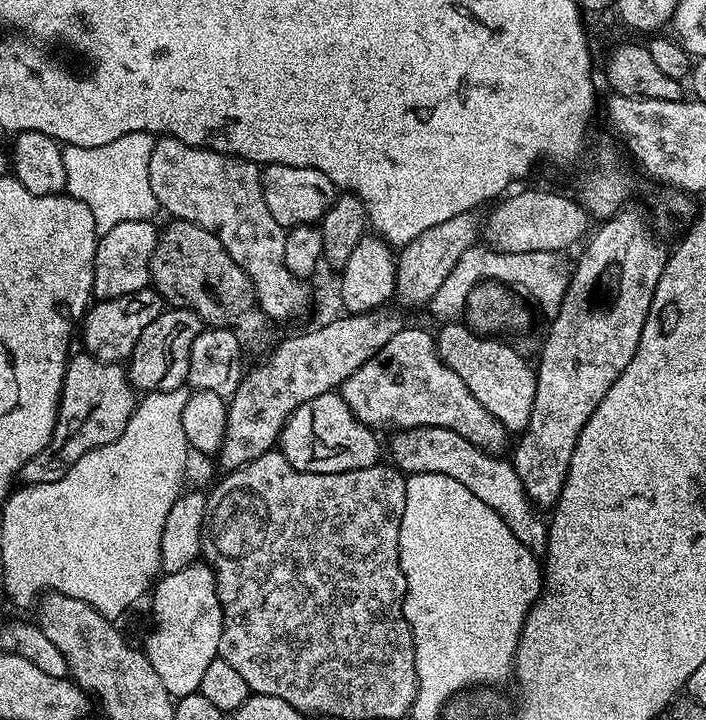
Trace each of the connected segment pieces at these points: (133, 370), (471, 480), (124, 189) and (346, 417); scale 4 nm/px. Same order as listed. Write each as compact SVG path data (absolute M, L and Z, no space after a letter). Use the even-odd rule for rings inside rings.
M169 307L160 312L158 318L154 318L154 322L150 322L146 330L142 330L142 338L138 338L126 361L128 381L137 393L169 392L185 387L190 366L190 350L194 346L194 338L198 338L198 334L205 327L200 316L188 308Z
M410 428L395 433L392 440L392 456L395 467L405 474L414 472L441 472L446 478L454 478L454 482L462 482L478 502L486 502L498 518L510 526L510 534L526 546L534 554L540 554L548 546L548 525L545 517L535 504L528 499L522 486L522 478L514 470L511 459L500 454L484 452L478 446L466 442L462 434L454 434L454 430L445 428Z
M135 132L114 138L114 142L106 142L106 146L83 148L70 144L63 149L67 195L90 206L97 233L114 230L118 222L152 220L155 217L158 205L154 190L150 190L150 154L155 145L153 133Z
M339 391L318 394L309 404L298 406L289 414L280 431L278 451L294 466L310 474L338 474L355 468L371 468L376 460L377 433L363 424L346 406Z

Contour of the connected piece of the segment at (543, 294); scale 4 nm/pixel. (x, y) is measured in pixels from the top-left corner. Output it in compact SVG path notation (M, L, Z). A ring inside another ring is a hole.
M474 246L466 250L462 258L458 258L458 263L454 265L454 270L450 270L446 282L438 286L434 298L428 301L427 311L432 311L437 316L437 321L459 321L465 315L468 296L478 284L485 282L503 284L523 294L529 301L532 299L545 312L545 317L551 318L558 314L562 306L562 298L568 289L570 275L569 265L564 265L564 256L560 252L504 253L496 251L492 246L480 247Z

